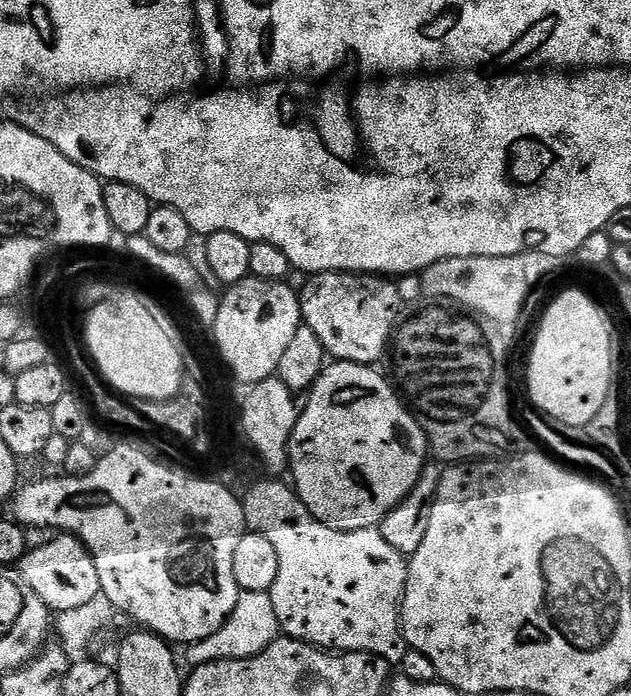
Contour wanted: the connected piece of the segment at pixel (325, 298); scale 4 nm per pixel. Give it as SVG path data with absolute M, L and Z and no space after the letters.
M321 272L309 280L312 281L298 292L303 327L314 330L333 361L375 365L375 360L385 355L398 324L396 308L401 303L395 283L375 274L350 272Z

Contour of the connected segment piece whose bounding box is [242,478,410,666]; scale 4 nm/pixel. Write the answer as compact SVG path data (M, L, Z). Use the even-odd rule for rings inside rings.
M268 478L265 484L256 484L248 493L243 493L242 503L244 506L244 523L248 532L257 532L259 536L265 536L274 546L274 551L278 553L278 582L274 582L270 593L274 602L274 614L278 614L280 631L283 635L289 636L292 640L301 640L304 644L313 644L315 648L321 650L331 650L336 654L346 652L367 652L369 656L377 656L393 666L400 666L404 663L405 654L410 651L408 644L404 641L404 632L400 629L400 604L404 600L404 587L408 581L408 560L398 550L387 545L386 538L382 538L379 527L353 532L339 532L322 525L313 519L313 516L300 501L295 491L286 483L275 484L275 479Z

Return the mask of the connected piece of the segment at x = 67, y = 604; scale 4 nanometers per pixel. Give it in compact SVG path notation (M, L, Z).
M72 534L53 535L44 546L27 552L20 559L18 571L21 578L42 598L49 613L57 614L62 611L77 611L88 605L95 605L101 595L98 570L80 540Z

